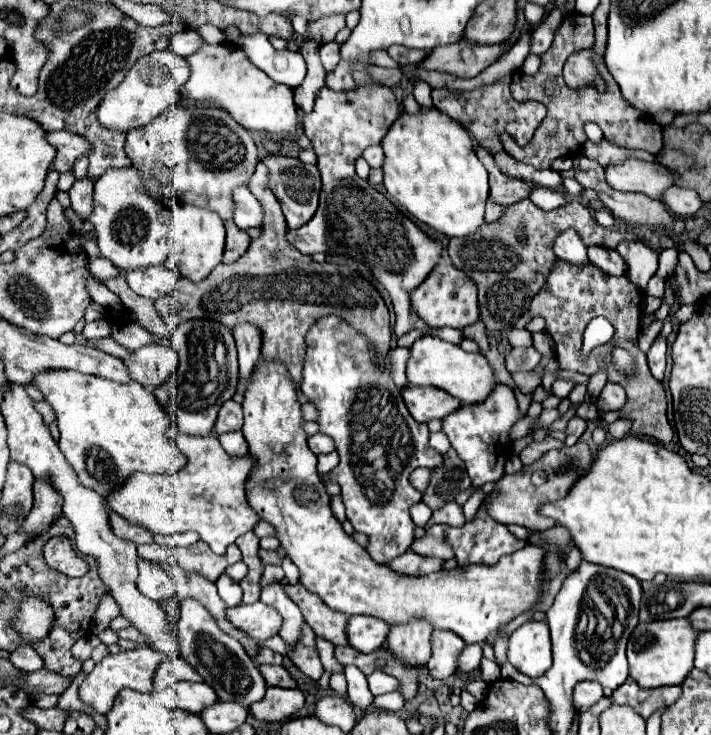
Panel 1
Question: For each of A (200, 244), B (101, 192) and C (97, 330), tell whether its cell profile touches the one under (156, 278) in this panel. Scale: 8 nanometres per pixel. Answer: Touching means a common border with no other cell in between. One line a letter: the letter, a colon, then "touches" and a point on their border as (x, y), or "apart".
A: touches (172, 269)
B: touches (144, 266)
C: apart

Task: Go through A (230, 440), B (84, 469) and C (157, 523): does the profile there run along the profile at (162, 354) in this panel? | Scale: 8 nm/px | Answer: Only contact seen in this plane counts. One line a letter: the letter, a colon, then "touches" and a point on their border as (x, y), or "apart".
A: apart
B: touches (142, 384)
C: apart

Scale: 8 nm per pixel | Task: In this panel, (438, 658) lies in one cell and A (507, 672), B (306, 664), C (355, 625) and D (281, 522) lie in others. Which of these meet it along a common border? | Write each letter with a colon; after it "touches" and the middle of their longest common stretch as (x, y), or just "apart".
A: apart
B: apart
C: apart
D: touches (454, 632)

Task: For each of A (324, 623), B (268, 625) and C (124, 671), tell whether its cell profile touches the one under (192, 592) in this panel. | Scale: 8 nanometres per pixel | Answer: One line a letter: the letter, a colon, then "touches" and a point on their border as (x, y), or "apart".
A: apart
B: touches (238, 628)
C: apart

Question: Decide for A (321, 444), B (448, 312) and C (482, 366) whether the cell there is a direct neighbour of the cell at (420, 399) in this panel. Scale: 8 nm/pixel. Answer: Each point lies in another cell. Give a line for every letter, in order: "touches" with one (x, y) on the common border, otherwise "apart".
A: apart
B: apart
C: touches (439, 388)

